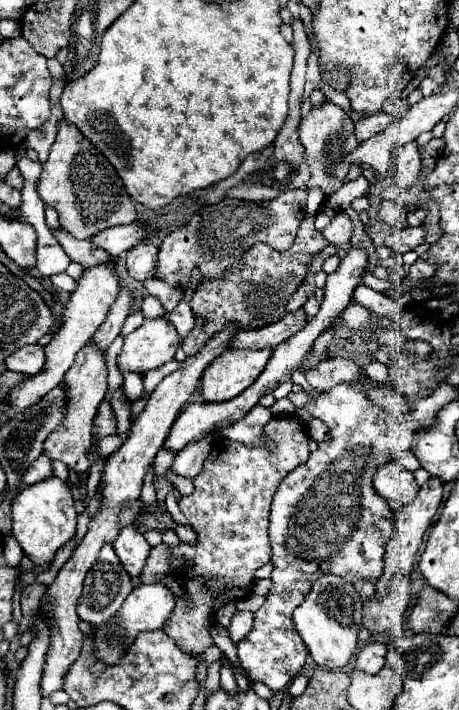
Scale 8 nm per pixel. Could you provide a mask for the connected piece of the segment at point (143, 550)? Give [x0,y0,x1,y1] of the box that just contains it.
[112,526,150,578]

